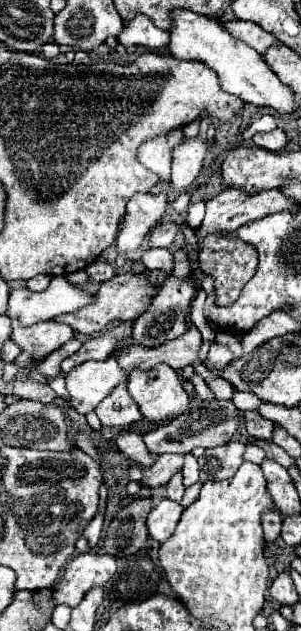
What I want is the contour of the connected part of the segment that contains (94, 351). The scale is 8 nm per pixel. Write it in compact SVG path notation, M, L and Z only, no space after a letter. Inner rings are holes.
M122 322L120 326L108 330L106 334L100 334L100 336L88 340L88 342L84 342L82 348L76 354L62 360L62 364L60 364L62 374L64 372L68 374L74 366L84 364L86 360L104 360L104 358L108 358L108 354L114 350L114 346L120 344L120 340L126 338L132 332L132 326L134 326L134 322Z

